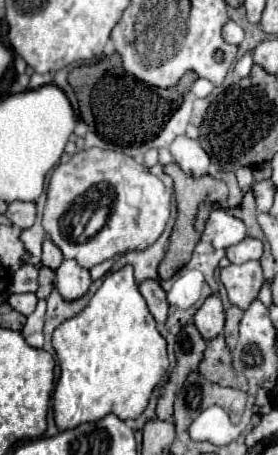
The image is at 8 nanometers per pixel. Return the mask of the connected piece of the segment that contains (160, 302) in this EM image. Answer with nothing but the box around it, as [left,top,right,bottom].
[140,279,168,327]

